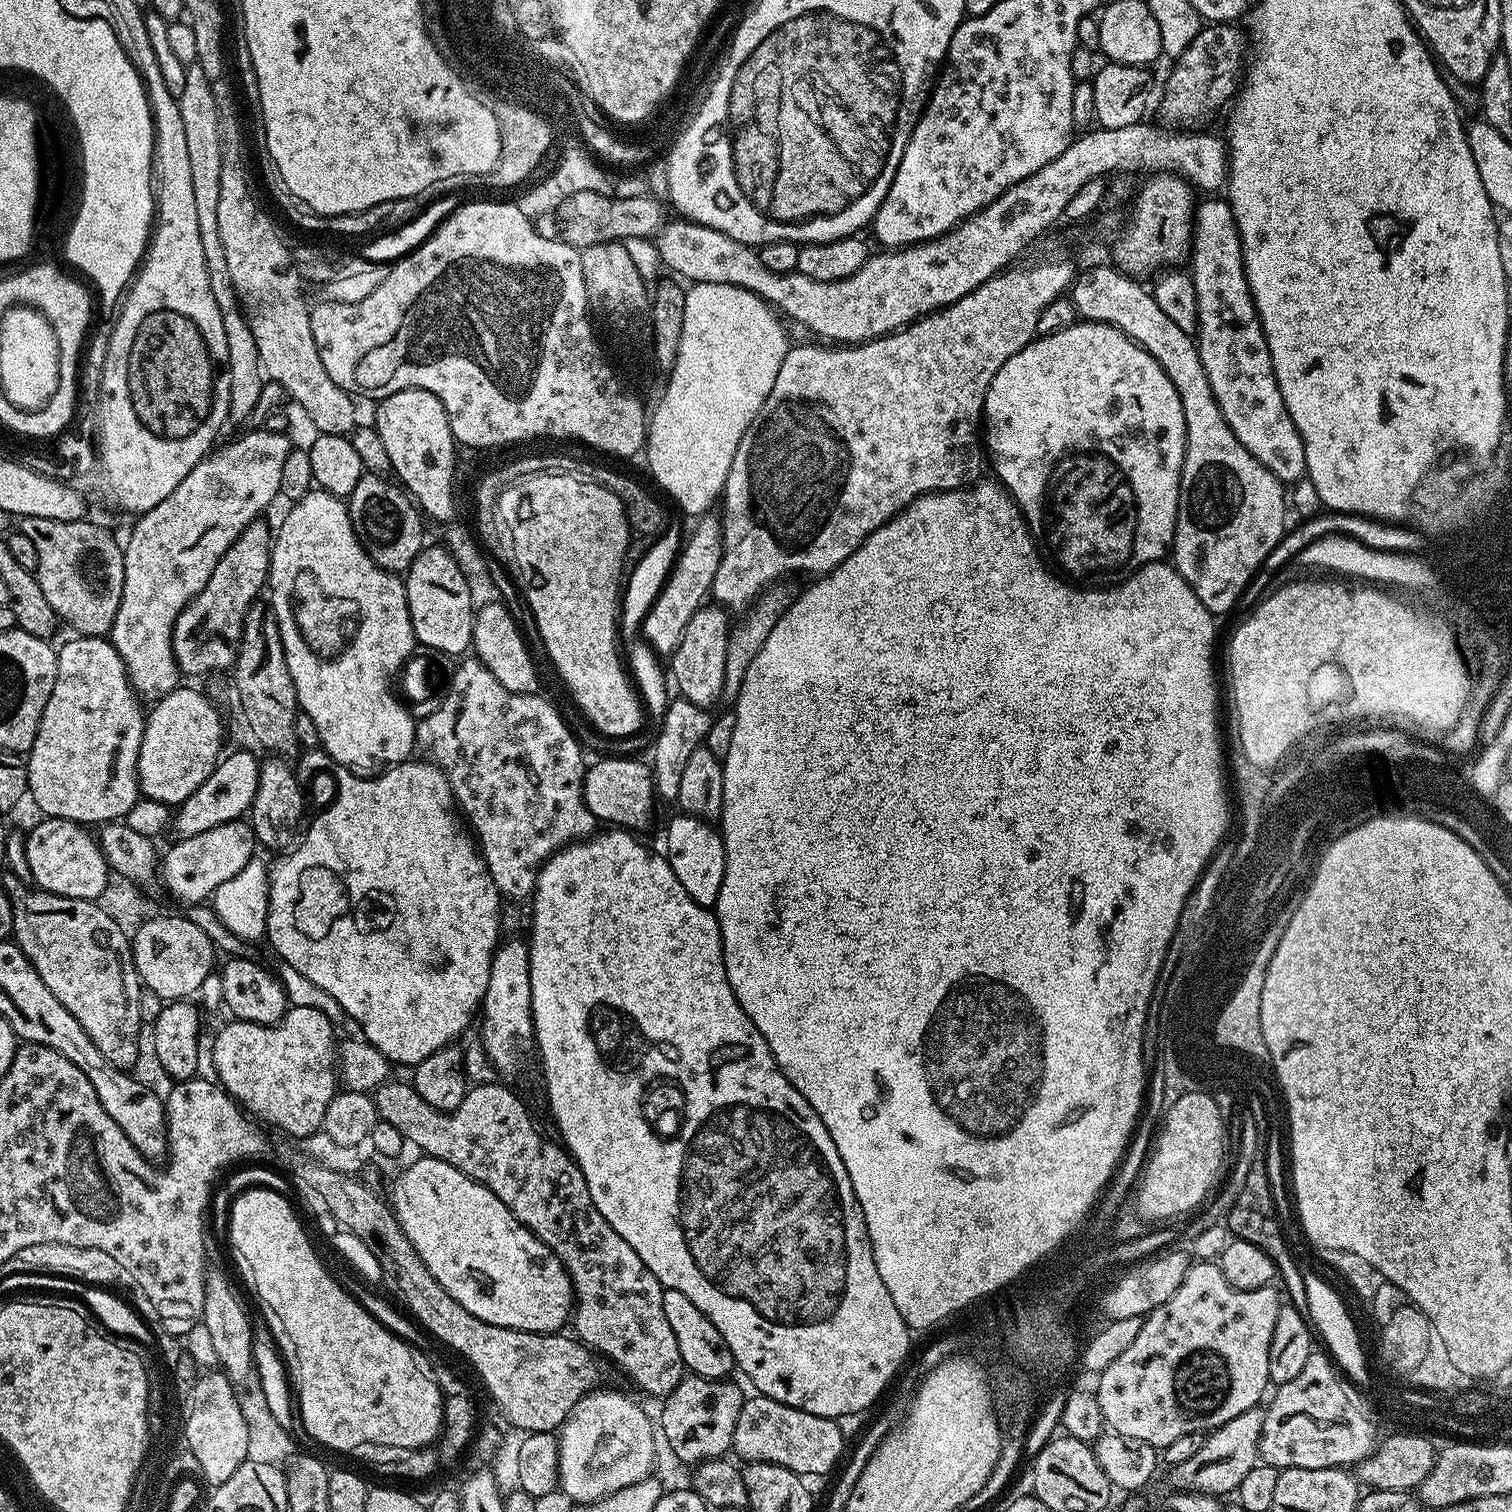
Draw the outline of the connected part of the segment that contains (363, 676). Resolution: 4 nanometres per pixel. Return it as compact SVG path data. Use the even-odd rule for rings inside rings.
M313 490L295 501L291 505L292 508L284 516L284 521L280 524L280 529L277 527L274 532L274 543L272 546L272 561L268 567L268 582L266 585L269 593L278 586L282 586L286 592L278 594L278 596L286 596L278 602L282 604L270 604L276 615L278 630L281 632L281 642L285 652L330 652L336 642L338 642L338 634L346 634L350 624L362 624L368 628L362 628L362 636L356 638L356 642L362 640L362 650L358 650L360 646L354 642L354 650L352 652L364 652L364 654L346 654L346 664L291 664L289 667L290 675L294 680L294 690L297 691L297 702L299 704L299 711L304 712L310 716L311 721L314 722L315 729L318 730L318 738L320 739L319 747L332 760L333 764L340 764L344 768L351 768L353 770L364 770L360 768L376 768L372 770L384 770L389 766L403 764L405 760L413 755L414 750L417 751L418 745L416 743L416 725L418 723L417 717L412 717L408 713L409 705L405 703L399 695L392 693L392 684L394 688L394 681L399 677L405 664L409 663L410 657L417 651L418 645L416 643L416 635L414 634L414 626L410 622L410 606L406 598L406 590L404 589L404 581L395 572L387 572L385 568L379 568L375 562L370 558L370 554L365 550L364 545L361 544L356 531L352 525L352 519L348 513L347 503L341 497L330 494L329 492L322 492ZM352 596L356 602L360 602L362 614L364 614L364 622L358 622L356 616L350 616L348 608L342 608L342 600Z

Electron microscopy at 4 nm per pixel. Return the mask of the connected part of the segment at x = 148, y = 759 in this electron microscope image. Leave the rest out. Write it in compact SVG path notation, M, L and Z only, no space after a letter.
M177 686L170 694L166 694L160 700L151 705L144 722L142 734L142 746L138 750L138 782L140 783L141 797L157 800L169 806L178 806L210 774L222 759L220 747L224 744L224 724L220 721L220 712L199 692L196 688L184 688Z

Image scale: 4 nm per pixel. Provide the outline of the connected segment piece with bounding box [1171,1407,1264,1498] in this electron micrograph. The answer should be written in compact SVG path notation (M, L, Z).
M1255 1407L1238 1414L1238 1418L1226 1422L1221 1428L1213 1428L1201 1439L1200 1449L1194 1458L1186 1458L1186 1462L1171 1469L1172 1480L1176 1483L1173 1485L1181 1492L1205 1492L1217 1498L1223 1497L1223 1492L1235 1493L1242 1478L1257 1467L1263 1425L1263 1411Z

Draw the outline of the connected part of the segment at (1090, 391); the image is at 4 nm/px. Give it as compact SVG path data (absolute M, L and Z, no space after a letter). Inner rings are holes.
M1086 320L1049 336L1036 336L994 374L994 382L990 382L986 390L982 428L986 433L987 451L989 448L993 452L995 479L1016 501L1045 561L1052 556L1052 532L1040 532L1042 526L1036 524L1036 516L1060 516L1064 524L1068 524L1068 516L1072 516L1076 524L1084 524L1084 520L1092 524L1092 512L1112 516L1112 512L1104 512L1104 508L1108 508L1108 500L1104 500L1108 492L1076 492L1080 484L1076 484L1076 476L1068 472L1068 468L1076 464L1072 452L1108 452L1108 456L1116 460L1116 468L1124 472L1124 480L1112 480L1112 484L1104 484L1104 488L1116 488L1116 484L1120 484L1120 492L1132 496L1124 520L1136 520L1136 540L1132 540L1136 556L1112 556L1112 560L1124 560L1124 568L1120 568L1120 564L1108 564L1108 568L1100 564L1100 568L1096 568L1096 564L1088 564L1088 556L1068 556L1068 560L1060 560L1055 569L1061 577L1066 575L1068 568L1076 568L1080 576L1075 576L1071 583L1085 588L1107 588L1119 584L1137 568L1163 561L1167 552L1169 555L1176 539L1186 418L1174 382L1166 378L1156 359L1125 332L1109 324Z

